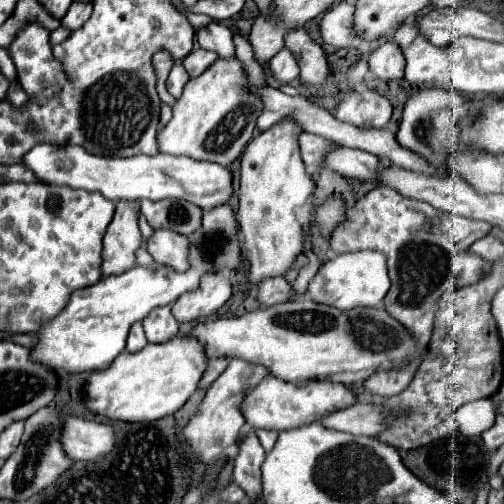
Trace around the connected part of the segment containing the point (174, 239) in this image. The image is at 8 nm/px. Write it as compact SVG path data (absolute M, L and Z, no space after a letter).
M156 229L148 241L146 241L148 253L154 257L160 265L170 265L176 271L188 269L188 237L168 231L168 229Z

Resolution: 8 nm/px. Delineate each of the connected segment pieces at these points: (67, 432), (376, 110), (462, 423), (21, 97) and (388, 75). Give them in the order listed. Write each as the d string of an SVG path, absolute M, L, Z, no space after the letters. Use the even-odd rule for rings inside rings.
M80 417L64 419L64 435L62 445L68 457L78 459L96 459L104 457L114 449L116 433L110 425L88 421Z
M364 89L346 95L332 115L362 129L384 129L392 117L392 105L376 91Z
M483 398L468 405L462 405L454 415L460 427L460 433L466 437L474 437L480 435L482 431L486 431L488 427L492 427L496 415L494 415L494 407L492 407L491 398Z
M14 79L14 81L12 81L12 85L10 85L10 89L8 89L6 99L12 99L12 105L22 105L22 103L26 103L28 95L26 95L26 91L22 89L22 85Z
M392 39L370 55L370 71L382 81L400 81L404 77L404 67L406 59Z

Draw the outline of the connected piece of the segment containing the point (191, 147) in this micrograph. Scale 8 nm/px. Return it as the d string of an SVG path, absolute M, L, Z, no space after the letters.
M236 57L216 59L198 79L186 83L182 97L172 107L174 117L158 131L158 149L162 153L188 155L198 161L214 161L224 167L230 165L254 137L256 119L262 111L260 97L246 91L246 87L254 85L244 77Z

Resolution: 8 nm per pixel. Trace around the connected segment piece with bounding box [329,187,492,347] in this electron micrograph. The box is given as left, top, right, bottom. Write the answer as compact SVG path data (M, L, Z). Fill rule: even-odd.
M376 187L348 209L348 221L336 229L329 241L336 255L346 251L380 251L388 259L392 287L384 299L386 311L412 331L418 345L430 341L434 313L440 309L440 297L446 291L472 285L490 273L490 261L470 251L470 245L490 233L490 223L464 219L434 209L428 203L412 201L388 187Z

